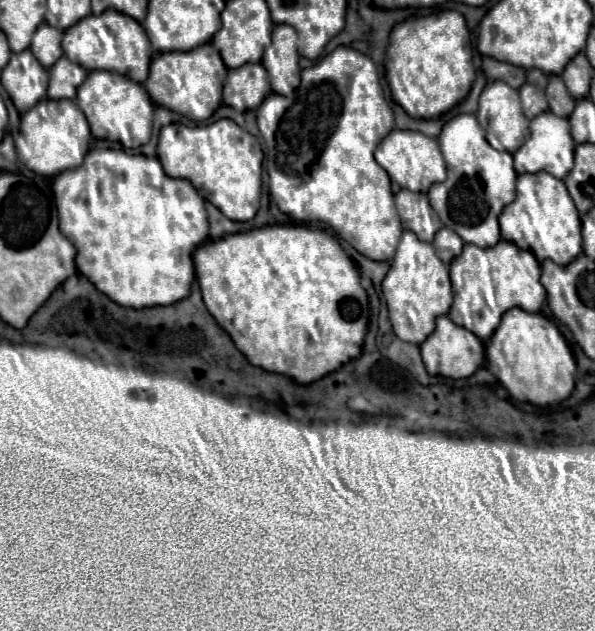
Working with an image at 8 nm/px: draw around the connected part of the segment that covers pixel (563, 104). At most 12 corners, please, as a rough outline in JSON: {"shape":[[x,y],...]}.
{"shape":[[550,76],[546,98],[556,116],[568,118],[576,100],[560,76]]}

